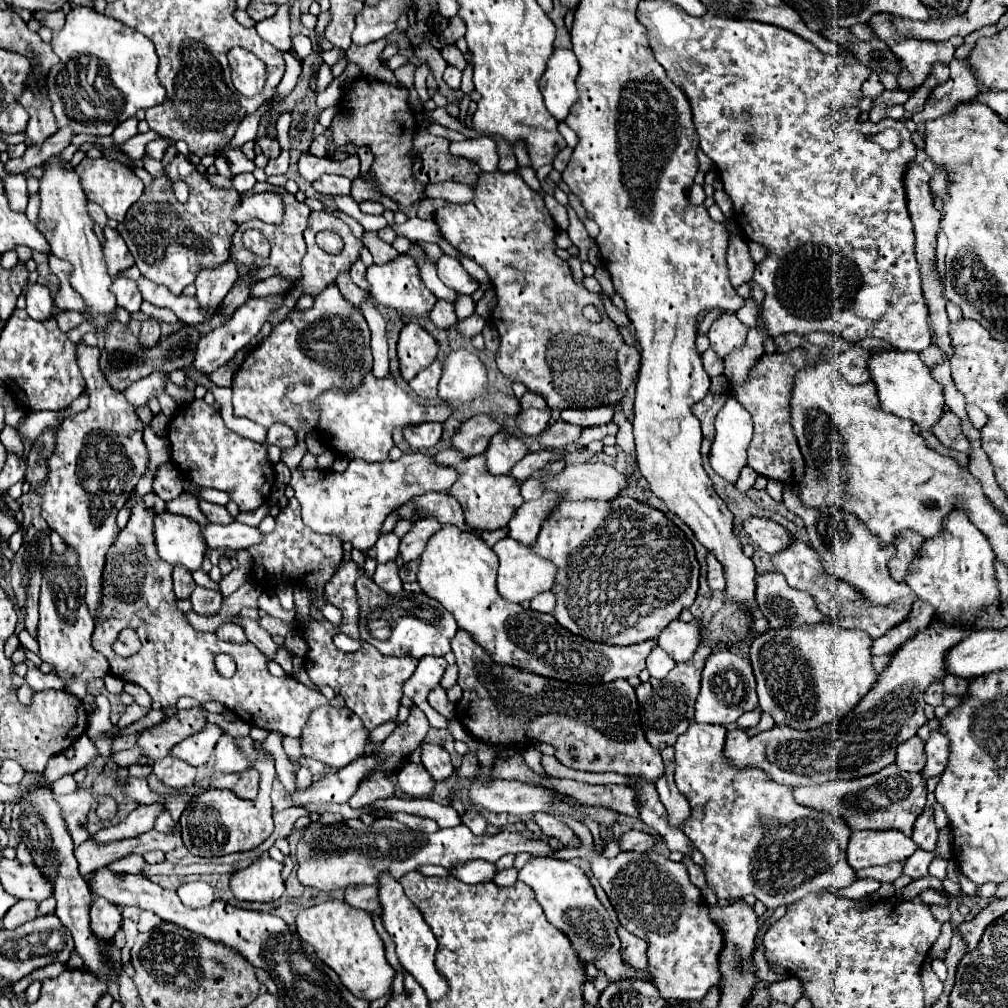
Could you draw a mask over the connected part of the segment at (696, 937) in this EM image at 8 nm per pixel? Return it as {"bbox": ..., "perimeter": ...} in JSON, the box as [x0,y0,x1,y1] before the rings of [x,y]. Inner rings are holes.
{"bbox":[549,817,724,999],"perimeter":[[[568,817],[558,819],[568,823],[584,843],[574,849],[563,848],[549,857],[563,860],[581,857],[590,861],[592,873],[604,887],[622,927],[648,943],[648,973],[660,997],[702,999],[708,989],[720,981],[718,953],[724,947],[724,937],[720,927],[712,921],[710,907],[700,889],[690,883],[686,865],[674,863],[656,851],[620,853],[616,859],[604,859],[593,851],[594,840],[588,827]]]}

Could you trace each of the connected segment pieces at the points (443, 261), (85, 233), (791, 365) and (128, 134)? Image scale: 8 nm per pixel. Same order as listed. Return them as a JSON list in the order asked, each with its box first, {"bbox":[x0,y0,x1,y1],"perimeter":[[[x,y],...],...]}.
[{"bbox":[436,253,480,295],"perimeter":[[[446,253],[438,259],[436,269],[438,269],[438,277],[442,279],[442,283],[448,285],[448,287],[452,287],[452,289],[456,289],[462,295],[472,295],[480,287],[478,281],[472,279],[464,271],[464,267],[460,265],[460,261],[454,259],[454,257],[450,257],[450,255],[446,255]]]},{"bbox":[38,155,116,321],"perimeter":[[[52,155],[44,163],[44,175],[40,177],[40,213],[38,213],[38,231],[46,237],[52,247],[52,253],[60,259],[66,259],[74,265],[70,275],[70,285],[78,291],[84,301],[90,305],[90,311],[82,313],[86,321],[100,313],[112,313],[116,299],[112,297],[110,285],[112,279],[106,273],[106,261],[102,255],[102,245],[94,233],[94,221],[88,213],[88,197],[80,183],[80,177],[74,169],[64,167],[62,155]]]},{"bbox":[692,349,808,485],"perimeter":[[[794,349],[788,353],[762,355],[742,385],[736,385],[736,389],[728,389],[726,393],[720,393],[720,395],[708,393],[702,401],[694,403],[692,411],[702,423],[704,437],[714,439],[714,417],[722,409],[722,405],[728,401],[728,397],[734,397],[738,403],[744,405],[744,409],[752,415],[752,421],[754,421],[754,439],[748,451],[748,465],[758,475],[764,475],[774,481],[794,483],[794,485],[804,483],[804,457],[800,453],[796,437],[792,435],[792,425],[790,425],[792,379],[796,371],[802,369],[804,365],[808,365],[808,361],[802,349]]]},{"bbox":[111,117,139,147],"perimeter":[[[131,117],[124,121],[124,123],[120,123],[111,135],[113,147],[119,146],[123,144],[124,141],[128,141],[128,139],[135,136],[138,133],[138,123],[139,121],[136,117]]]}]

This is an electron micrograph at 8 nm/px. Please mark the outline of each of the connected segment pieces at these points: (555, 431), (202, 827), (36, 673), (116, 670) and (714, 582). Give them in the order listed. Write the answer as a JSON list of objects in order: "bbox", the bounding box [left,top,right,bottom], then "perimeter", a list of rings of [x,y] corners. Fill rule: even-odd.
[{"bbox":[538,421,582,449],"perimeter":[[[556,421],[540,433],[538,441],[546,449],[562,449],[562,447],[574,443],[576,437],[580,437],[580,433],[582,433],[582,427],[568,425],[566,421]]]},{"bbox":[180,741,276,857],"perimeter":[[[254,741],[256,749],[262,751],[264,755],[258,757],[256,769],[260,773],[260,793],[256,801],[240,801],[232,791],[228,789],[210,789],[202,795],[198,795],[182,813],[180,817],[180,833],[184,839],[186,849],[192,855],[198,857],[220,857],[228,853],[238,853],[238,851],[250,851],[264,843],[272,829],[272,801],[270,801],[270,789],[272,781],[276,775],[274,769],[274,757],[268,753],[260,741]]]},{"bbox":[26,669,66,691],"perimeter":[[[30,669],[26,675],[26,683],[34,689],[34,691],[44,691],[44,689],[64,689],[66,681],[60,679],[54,671],[50,673],[42,673],[40,669]]]},{"bbox":[92,493,332,737],"perimeter":[[[134,493],[130,495],[130,499],[126,501],[124,507],[128,507],[130,519],[128,519],[128,525],[118,533],[118,537],[114,539],[114,543],[106,555],[106,565],[104,565],[104,573],[102,573],[102,605],[98,609],[100,623],[96,625],[96,631],[92,637],[92,647],[98,653],[104,653],[104,657],[110,663],[110,673],[122,681],[144,687],[148,691],[148,695],[152,697],[152,701],[158,701],[162,707],[174,707],[178,703],[178,699],[184,695],[190,695],[190,697],[198,699],[200,703],[220,701],[232,713],[236,713],[242,721],[246,721],[254,727],[262,727],[266,731],[276,731],[276,733],[288,735],[288,737],[300,737],[302,727],[308,721],[310,711],[320,705],[330,705],[332,701],[326,699],[318,689],[310,689],[290,675],[288,677],[272,677],[266,667],[268,657],[264,657],[258,647],[254,647],[250,643],[248,645],[246,643],[242,643],[242,645],[224,643],[222,639],[218,639],[216,633],[196,631],[188,623],[186,615],[176,607],[176,595],[174,595],[174,587],[172,587],[172,565],[162,561],[156,553],[154,523],[152,523],[156,513],[144,505],[142,497],[134,497]],[[124,627],[136,629],[140,635],[140,641],[142,641],[142,649],[136,655],[126,657],[126,659],[116,655],[112,649],[118,633]],[[218,653],[228,653],[236,661],[234,677],[226,679],[216,671],[214,657]]]},{"bbox":[706,553,724,591],"perimeter":[[[712,553],[706,555],[706,563],[708,563],[708,585],[710,589],[718,589],[718,591],[724,591],[724,569],[722,565],[716,561],[716,557]]]}]

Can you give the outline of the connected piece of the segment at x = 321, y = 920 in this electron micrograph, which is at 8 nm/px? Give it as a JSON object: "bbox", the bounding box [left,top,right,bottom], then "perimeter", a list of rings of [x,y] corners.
{"bbox":[296,901,396,1001],"perimeter":[[[324,901],[300,911],[300,915],[296,917],[296,927],[302,941],[314,947],[318,959],[334,969],[340,981],[356,997],[374,1001],[384,997],[392,989],[396,971],[386,961],[384,943],[378,937],[374,923],[366,911],[354,909],[346,901]]]}

